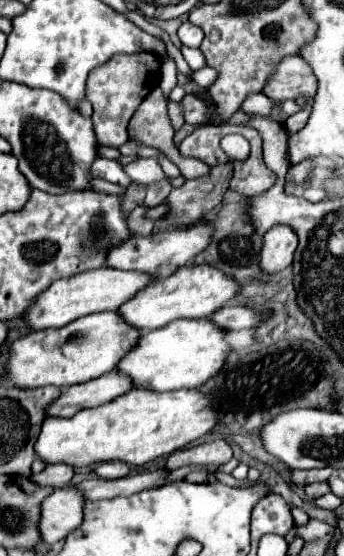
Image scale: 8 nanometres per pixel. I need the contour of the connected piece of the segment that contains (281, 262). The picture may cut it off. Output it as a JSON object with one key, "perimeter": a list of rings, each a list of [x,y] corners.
{"perimeter":[[[276,225],[264,235],[264,245],[260,251],[260,271],[264,275],[280,273],[292,263],[296,251],[296,233],[286,225]]]}

